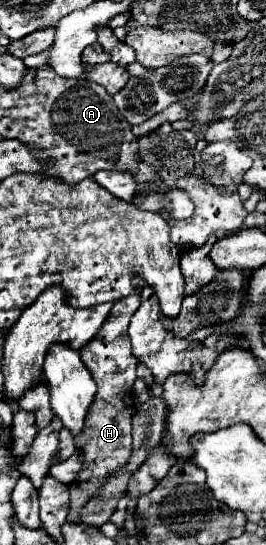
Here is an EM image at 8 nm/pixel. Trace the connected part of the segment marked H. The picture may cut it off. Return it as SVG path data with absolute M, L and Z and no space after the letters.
M131 294L127 298L121 298L119 302L113 304L105 324L101 326L101 332L83 346L81 358L83 364L89 368L93 374L93 380L97 382L97 396L91 404L91 410L87 414L85 430L75 438L75 446L79 452L83 452L83 442L85 442L85 462L83 470L77 474L77 480L69 484L71 490L71 510L69 510L69 522L79 524L79 510L87 504L87 500L101 488L101 484L107 480L109 472L121 468L127 464L131 456L131 416L135 412L135 402L133 402L133 382L137 380L135 368L137 368L137 358L131 352L127 328L129 320L139 308L141 298L139 294Z

